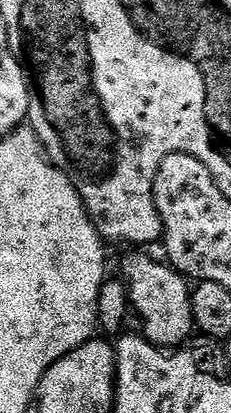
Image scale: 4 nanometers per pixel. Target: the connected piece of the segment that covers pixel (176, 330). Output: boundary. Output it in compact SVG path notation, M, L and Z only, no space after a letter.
M128 255L124 259L123 282L126 284L126 303L144 322L143 338L161 349L179 348L179 343L194 335L192 322L192 291L190 283L167 262L159 263L148 255Z

